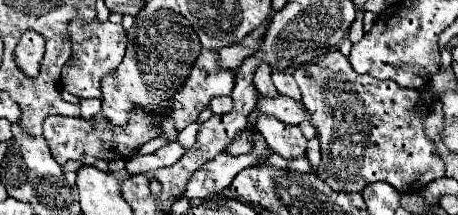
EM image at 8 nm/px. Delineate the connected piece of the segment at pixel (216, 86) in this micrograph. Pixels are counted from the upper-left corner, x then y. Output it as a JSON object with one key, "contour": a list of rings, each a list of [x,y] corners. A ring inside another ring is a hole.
{"contour":[[[203,48],[199,58],[195,60],[189,76],[185,78],[185,82],[181,84],[181,88],[173,94],[171,98],[171,110],[167,112],[169,118],[173,120],[175,124],[175,130],[181,132],[187,124],[195,122],[199,112],[207,108],[209,104],[209,98],[215,98],[215,96],[229,96],[231,90],[235,86],[235,70],[229,70],[229,68],[221,68],[219,66],[219,56],[215,50],[209,50],[209,48]]]}

